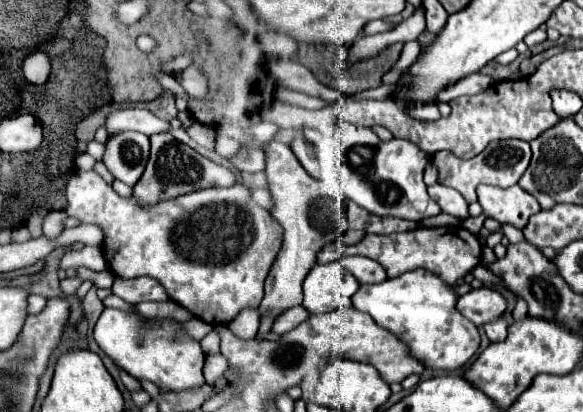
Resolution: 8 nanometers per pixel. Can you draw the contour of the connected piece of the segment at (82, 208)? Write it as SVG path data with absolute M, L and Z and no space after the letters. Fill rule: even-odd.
M78 171L70 177L68 185L66 185L66 199L68 199L68 205L66 205L66 215L68 217L76 217L80 223L88 223L88 225L98 225L104 233L104 241L102 241L102 249L104 249L104 259L108 255L108 269L122 277L122 279L134 279L134 277L154 277L158 279L164 289L168 291L170 299L180 303L182 307L186 307L190 313L194 313L198 319L206 321L206 323L230 323L242 309L246 307L258 307L260 301L262 301L262 289L264 289L264 279L268 277L268 271L280 251L280 245L282 245L282 225L270 215L270 211L262 209L254 199L252 199L252 193L246 185L242 183L236 183L232 187L222 187L222 189L202 189L202 191L194 191L194 193L188 193L188 195L180 195L176 199L168 199L168 201L158 201L154 205L140 205L132 195L130 197L120 197L98 173L94 171Z

